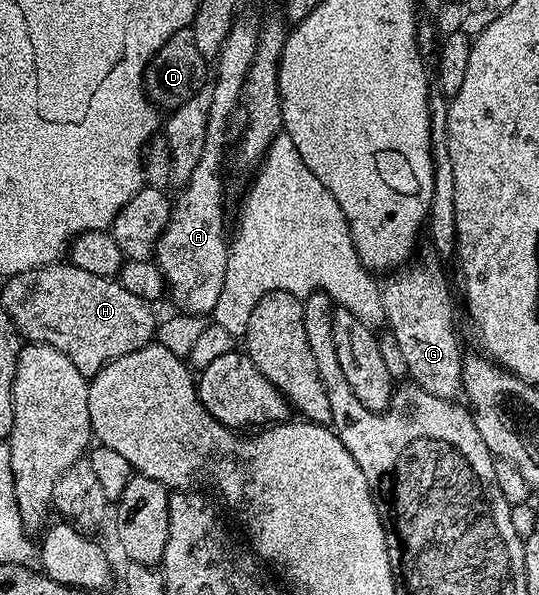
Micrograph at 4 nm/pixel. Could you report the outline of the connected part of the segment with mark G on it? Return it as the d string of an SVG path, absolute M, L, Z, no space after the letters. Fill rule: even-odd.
M429 252L413 257L382 286L384 317L398 348L406 360L408 378L430 396L459 399L464 384L464 359L460 354L460 338L456 335L456 314L452 311L452 294L444 275L439 254Z

